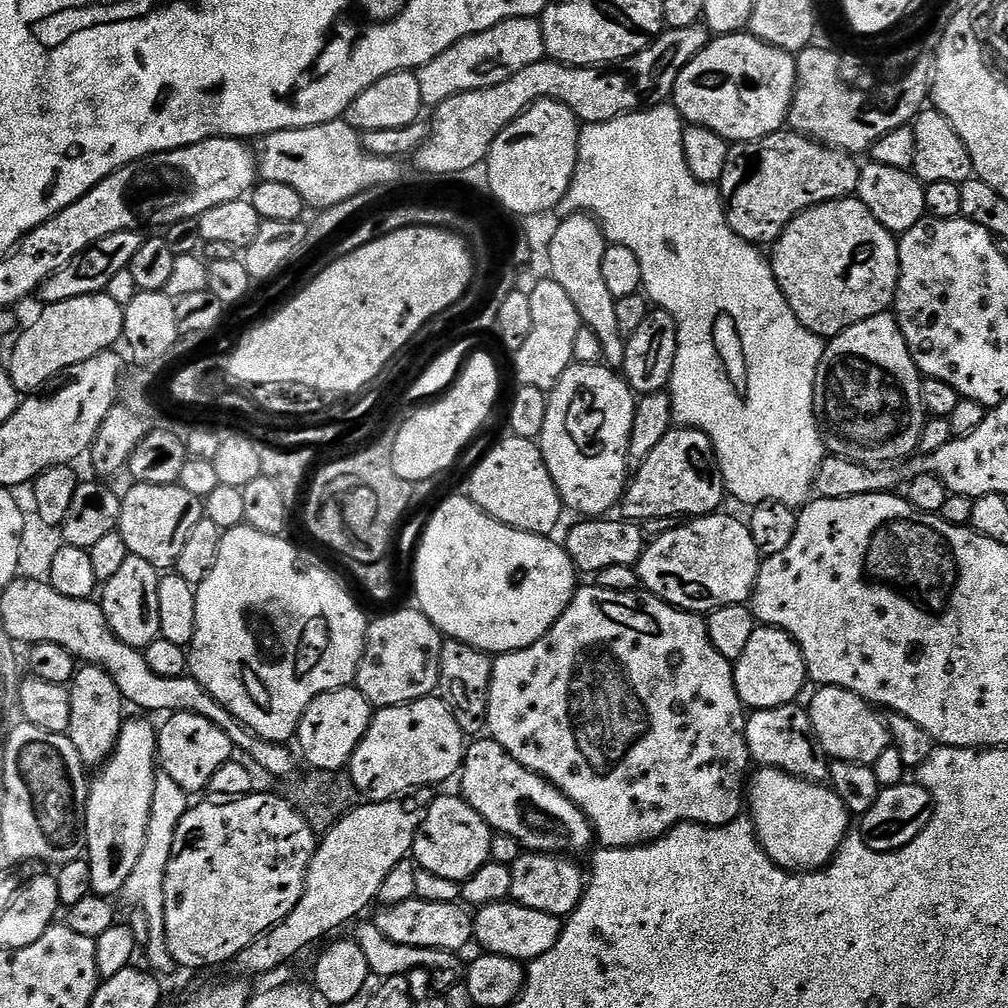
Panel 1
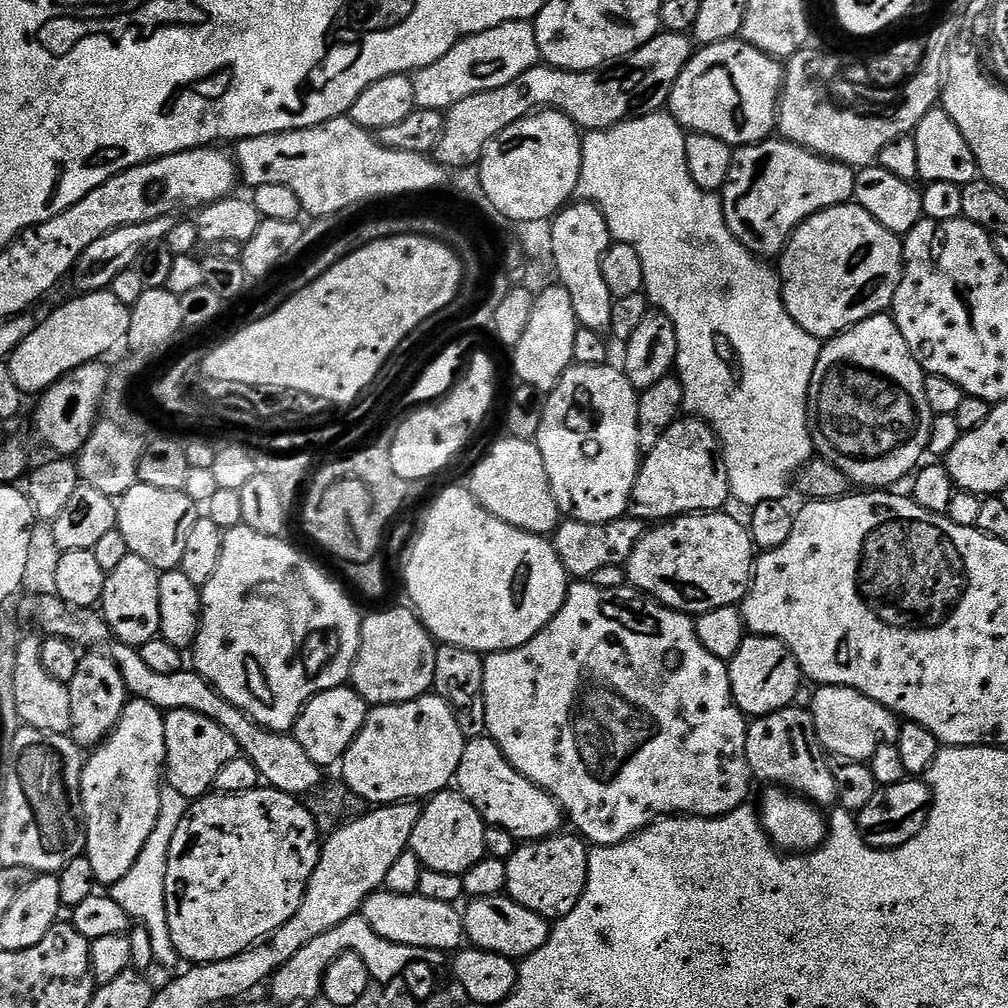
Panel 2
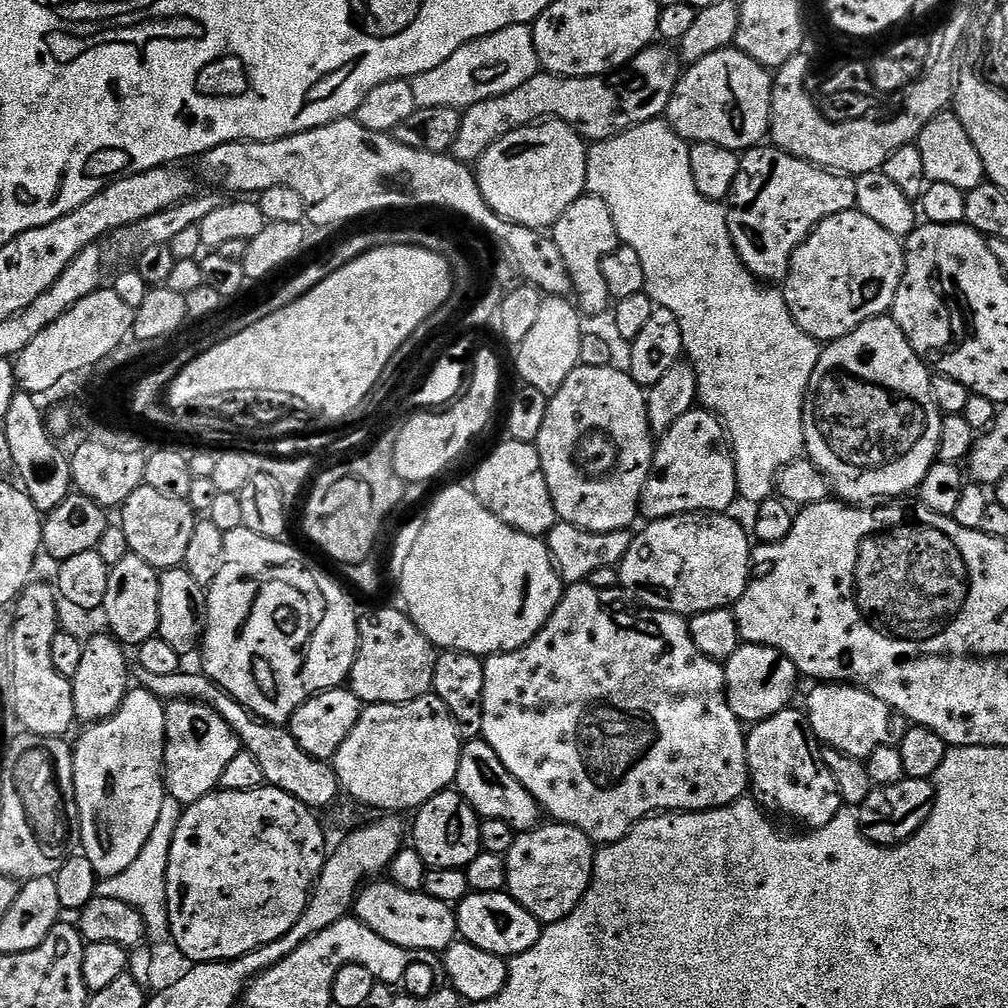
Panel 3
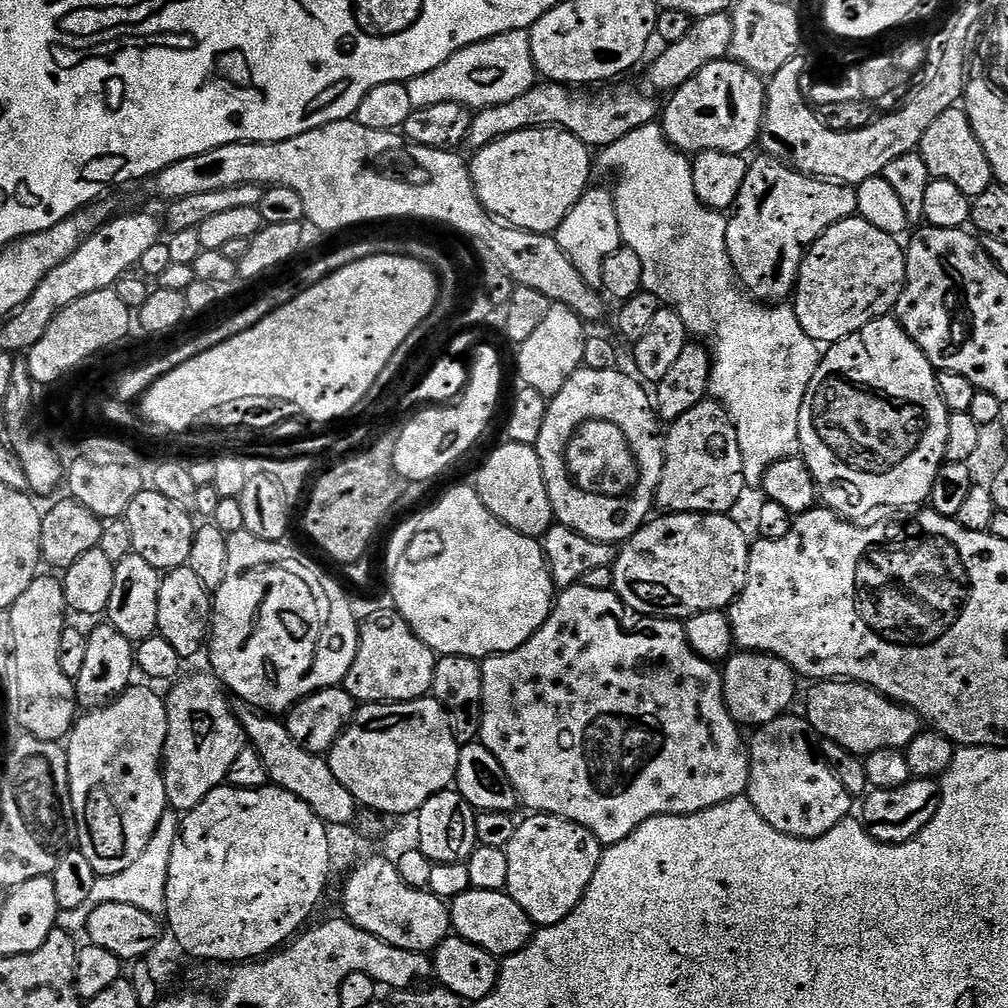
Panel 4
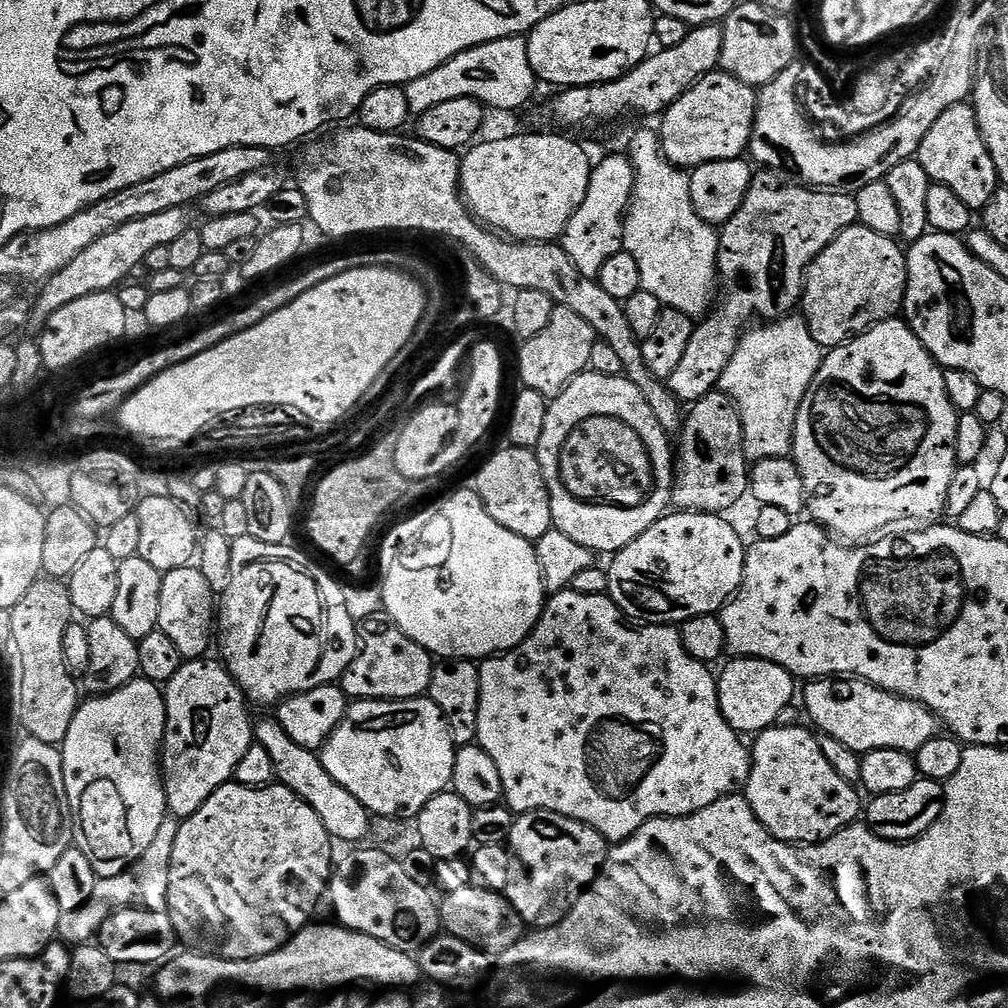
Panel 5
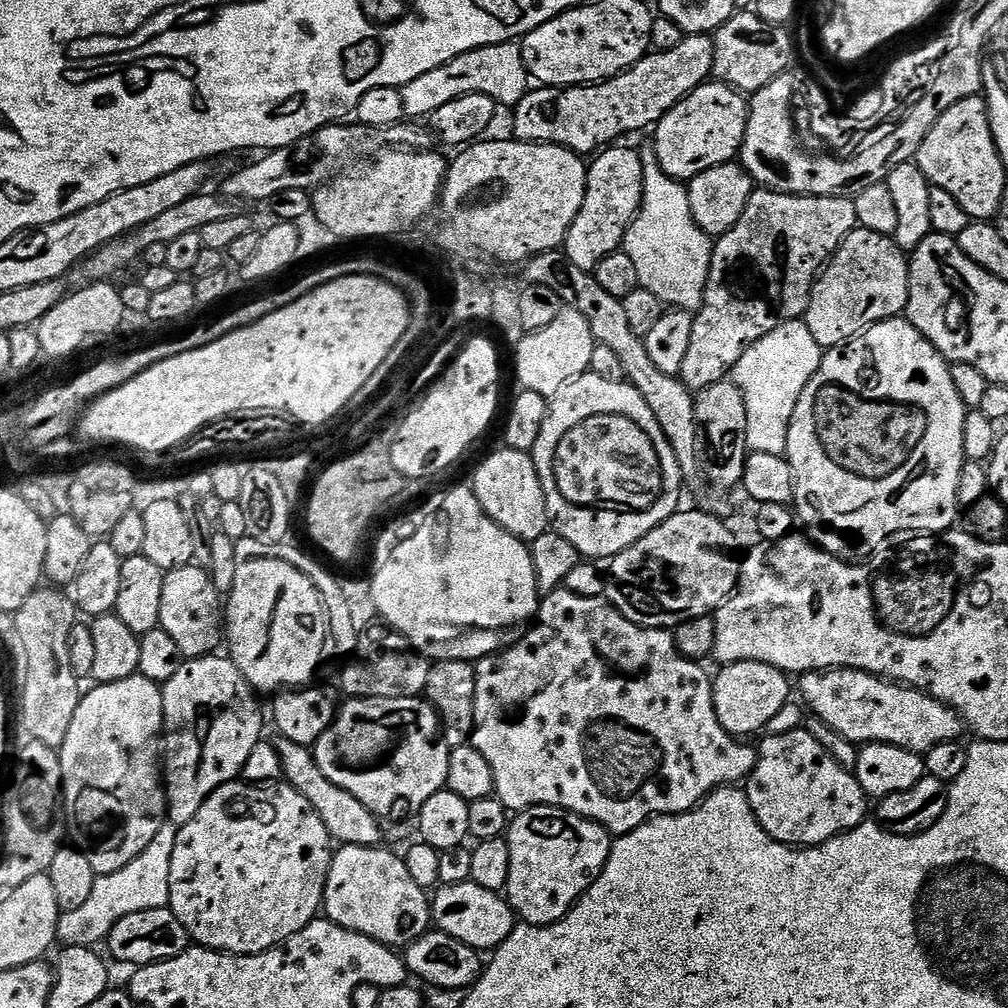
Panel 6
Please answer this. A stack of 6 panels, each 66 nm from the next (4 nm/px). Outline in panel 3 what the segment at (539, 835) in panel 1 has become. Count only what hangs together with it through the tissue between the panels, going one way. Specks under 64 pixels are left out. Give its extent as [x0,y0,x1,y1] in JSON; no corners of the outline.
[454,740,542,833]

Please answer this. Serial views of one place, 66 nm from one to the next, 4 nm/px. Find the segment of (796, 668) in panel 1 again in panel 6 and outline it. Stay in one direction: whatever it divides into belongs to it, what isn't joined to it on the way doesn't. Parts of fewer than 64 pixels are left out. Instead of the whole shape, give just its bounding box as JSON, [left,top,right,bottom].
[712,662,789,738]

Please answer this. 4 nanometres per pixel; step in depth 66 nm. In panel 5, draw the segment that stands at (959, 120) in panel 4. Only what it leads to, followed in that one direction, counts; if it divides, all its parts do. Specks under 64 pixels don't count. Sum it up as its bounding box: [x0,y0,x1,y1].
[918,103,997,209]

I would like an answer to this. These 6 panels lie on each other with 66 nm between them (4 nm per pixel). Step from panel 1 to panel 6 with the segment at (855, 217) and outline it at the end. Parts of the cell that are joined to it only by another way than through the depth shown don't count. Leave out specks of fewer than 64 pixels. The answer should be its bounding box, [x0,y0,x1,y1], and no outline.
[802,226,908,350]

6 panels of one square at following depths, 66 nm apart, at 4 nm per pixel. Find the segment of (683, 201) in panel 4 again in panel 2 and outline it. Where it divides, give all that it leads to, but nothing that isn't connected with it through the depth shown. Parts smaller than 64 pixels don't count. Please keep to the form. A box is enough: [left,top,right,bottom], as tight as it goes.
[576,111,821,506]

